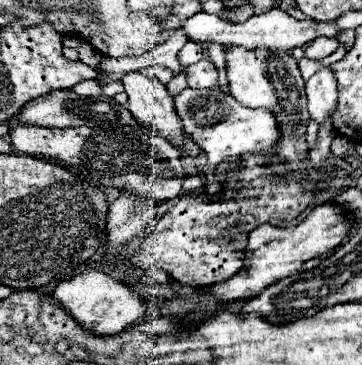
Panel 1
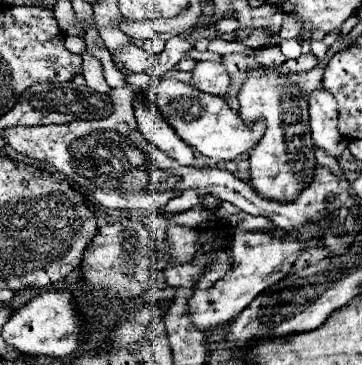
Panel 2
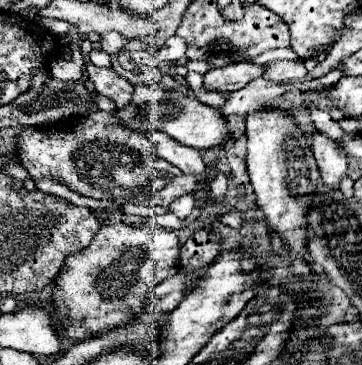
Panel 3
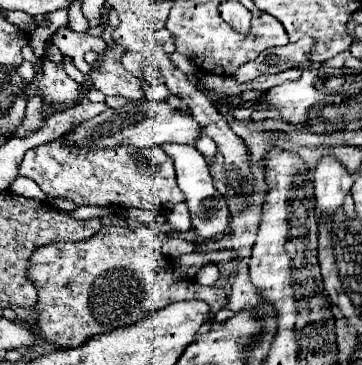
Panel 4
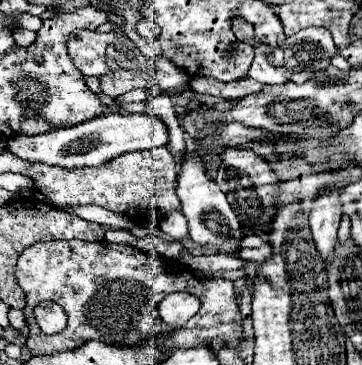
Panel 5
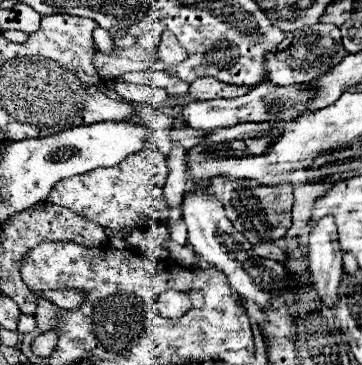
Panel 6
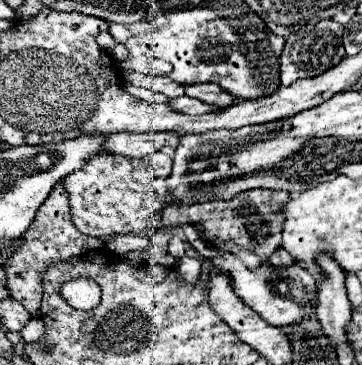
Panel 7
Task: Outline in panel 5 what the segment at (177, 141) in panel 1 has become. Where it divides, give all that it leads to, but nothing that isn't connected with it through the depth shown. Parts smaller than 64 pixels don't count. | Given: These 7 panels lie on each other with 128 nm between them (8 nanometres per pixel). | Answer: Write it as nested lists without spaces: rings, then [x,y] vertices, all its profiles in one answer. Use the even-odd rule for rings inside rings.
[[[186,154],[182,162],[182,170],[176,182],[176,194],[182,202],[182,214],[188,218],[190,238],[200,246],[212,246],[216,252],[226,252],[228,256],[236,256],[232,242],[240,242],[244,234],[240,228],[232,228],[232,226],[242,226],[242,224],[236,218],[234,210],[230,208],[226,194],[218,188],[214,180],[206,176],[204,166],[198,160],[194,160],[194,154]]]

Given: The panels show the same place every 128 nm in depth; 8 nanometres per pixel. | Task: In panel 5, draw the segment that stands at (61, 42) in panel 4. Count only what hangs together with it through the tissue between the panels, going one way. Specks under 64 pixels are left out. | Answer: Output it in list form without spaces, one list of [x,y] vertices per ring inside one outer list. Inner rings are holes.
[[[80,30],[74,32],[68,40],[68,50],[72,54],[72,60],[84,76],[104,76],[110,72],[110,66],[106,62],[106,46],[120,44],[120,32],[92,32],[92,30]]]

